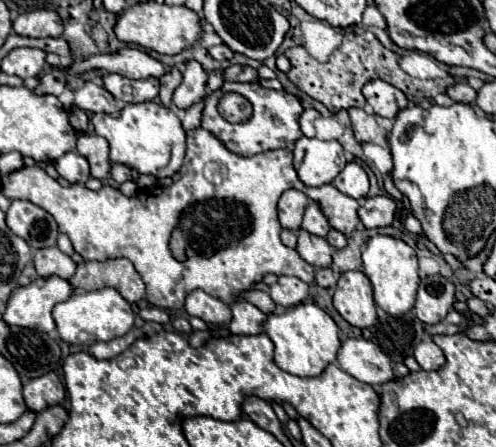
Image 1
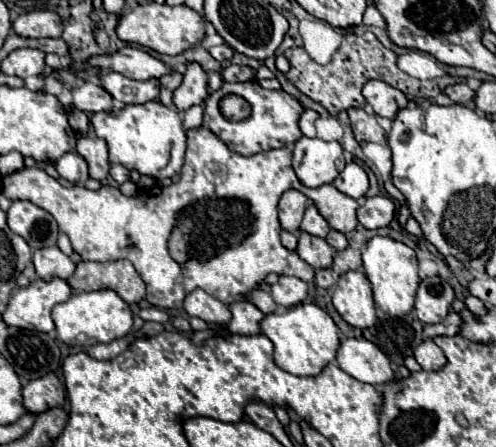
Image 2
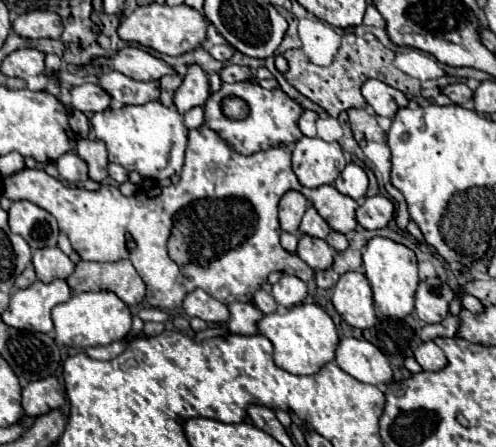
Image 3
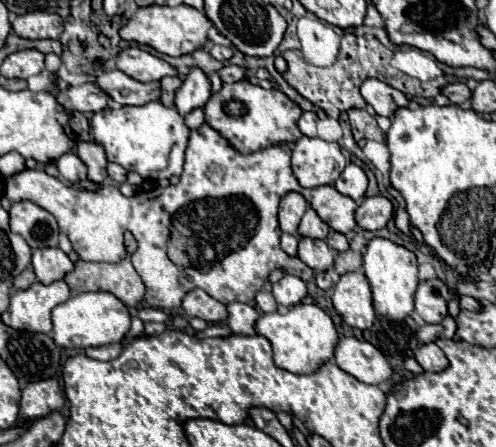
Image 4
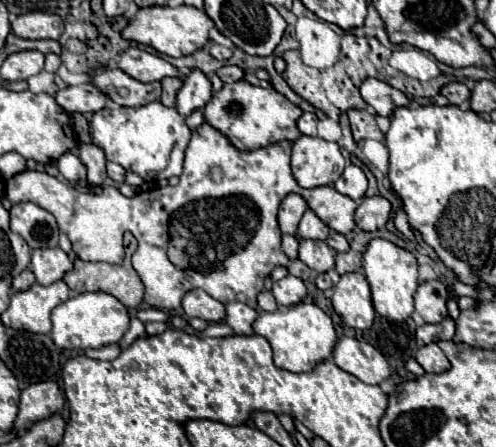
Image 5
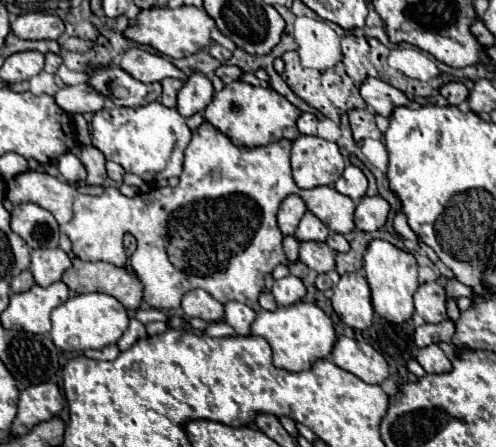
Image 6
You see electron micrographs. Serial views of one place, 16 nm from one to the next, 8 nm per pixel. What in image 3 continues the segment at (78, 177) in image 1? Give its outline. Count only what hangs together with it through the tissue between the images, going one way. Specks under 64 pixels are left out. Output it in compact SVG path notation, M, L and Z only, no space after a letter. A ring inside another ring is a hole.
M66 152L64 156L60 156L60 160L56 160L56 168L58 168L58 174L72 184L82 184L88 180L86 162L74 152Z

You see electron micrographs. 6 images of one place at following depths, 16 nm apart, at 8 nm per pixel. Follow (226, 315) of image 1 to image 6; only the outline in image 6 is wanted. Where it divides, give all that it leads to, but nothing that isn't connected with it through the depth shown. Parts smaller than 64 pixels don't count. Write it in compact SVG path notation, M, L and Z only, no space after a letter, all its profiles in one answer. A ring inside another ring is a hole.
M190 290L184 298L182 298L182 310L188 318L196 316L202 318L206 322L220 322L224 320L224 306L214 300L208 292L204 290Z

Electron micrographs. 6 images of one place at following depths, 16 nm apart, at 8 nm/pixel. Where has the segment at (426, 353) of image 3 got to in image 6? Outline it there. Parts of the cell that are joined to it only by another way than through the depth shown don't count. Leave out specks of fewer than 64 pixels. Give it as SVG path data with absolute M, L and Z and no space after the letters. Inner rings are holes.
M430 344L416 350L416 360L428 374L442 374L452 368L450 360L446 358L446 354L440 350L438 344Z

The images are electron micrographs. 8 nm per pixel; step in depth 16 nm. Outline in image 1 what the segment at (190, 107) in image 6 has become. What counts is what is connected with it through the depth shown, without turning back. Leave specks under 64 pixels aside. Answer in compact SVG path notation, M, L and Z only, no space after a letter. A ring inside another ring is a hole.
M188 60L186 62L186 70L184 70L184 76L182 76L182 82L180 86L174 90L174 104L178 108L190 108L192 104L200 102L204 98L204 90L206 90L206 80L208 80L208 74L206 70L200 66L200 62L196 60Z

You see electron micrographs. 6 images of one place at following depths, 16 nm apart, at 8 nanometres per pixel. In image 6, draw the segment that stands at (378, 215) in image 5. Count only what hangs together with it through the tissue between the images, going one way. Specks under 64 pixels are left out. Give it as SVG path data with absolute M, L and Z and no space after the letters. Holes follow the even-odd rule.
M364 196L360 200L360 204L356 206L354 222L360 230L374 232L374 230L380 230L386 224L388 214L390 214L388 200L384 200L382 196L372 196L372 198Z

